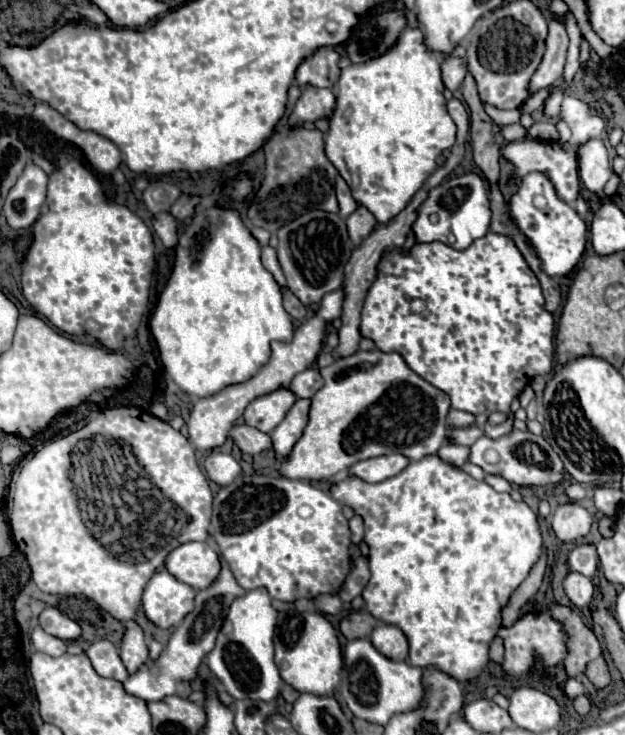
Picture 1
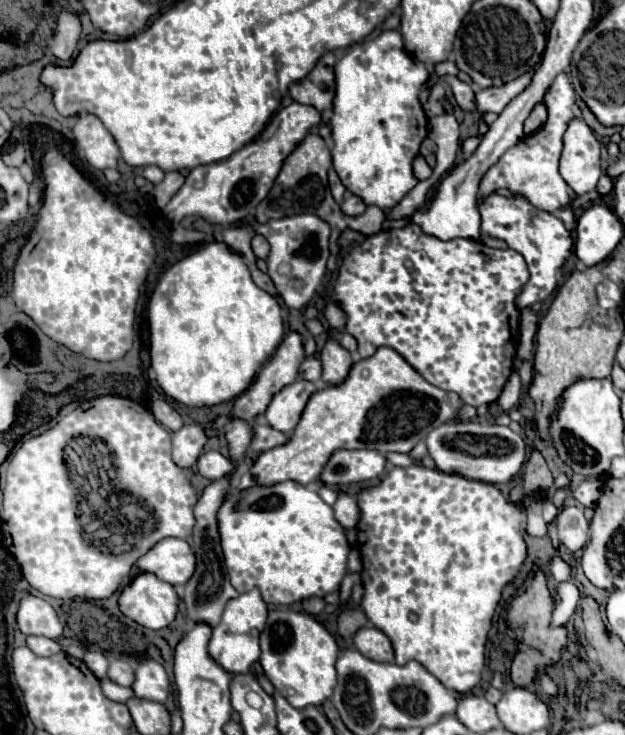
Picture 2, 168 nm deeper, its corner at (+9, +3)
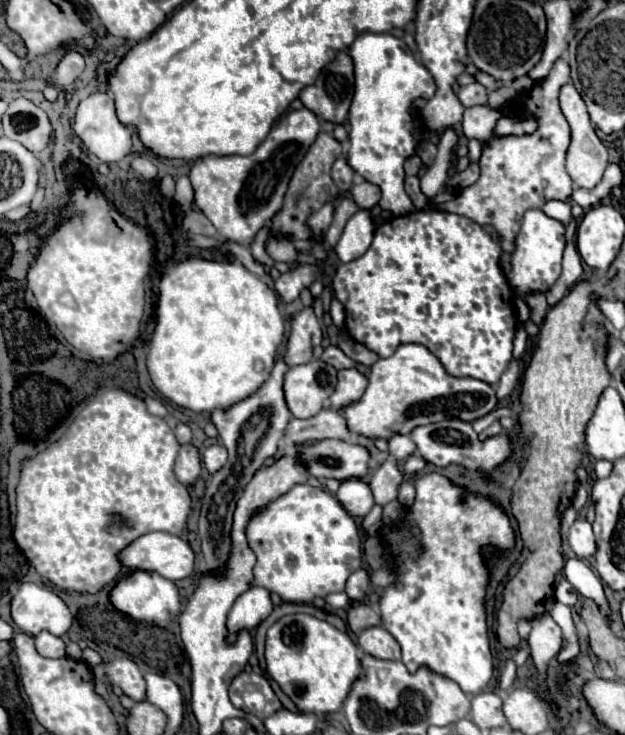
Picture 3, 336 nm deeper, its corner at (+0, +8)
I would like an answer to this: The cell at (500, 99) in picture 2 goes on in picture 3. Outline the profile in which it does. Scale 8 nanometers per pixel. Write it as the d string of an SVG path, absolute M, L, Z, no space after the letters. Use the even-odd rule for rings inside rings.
M479 82L475 84L469 84L469 86L459 86L459 90L455 92L459 102L465 106L465 108L471 108L471 106L479 106L479 104L485 104L487 102L487 88L481 86Z

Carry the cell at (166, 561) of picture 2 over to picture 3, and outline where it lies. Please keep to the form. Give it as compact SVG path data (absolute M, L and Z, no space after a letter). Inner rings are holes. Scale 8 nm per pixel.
M149 532L135 538L117 554L121 566L157 572L167 580L183 580L193 572L193 550L185 540L165 532Z

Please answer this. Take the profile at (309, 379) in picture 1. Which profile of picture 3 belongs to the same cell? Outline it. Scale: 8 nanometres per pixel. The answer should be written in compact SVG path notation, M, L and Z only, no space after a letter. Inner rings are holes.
M329 346L329 348L325 348L325 352L323 352L323 356L321 356L321 360L325 360L325 362L329 362L331 366L335 366L337 370L345 370L345 368L357 368L361 374L365 374L365 376L369 376L369 368L367 366L363 366L363 364L359 364L359 362L353 362L339 346Z

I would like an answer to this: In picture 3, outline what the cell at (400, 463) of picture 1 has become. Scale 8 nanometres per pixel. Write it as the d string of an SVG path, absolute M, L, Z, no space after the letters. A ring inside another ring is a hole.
M307 440L297 444L297 460L315 478L363 478L367 474L369 452L341 440Z

